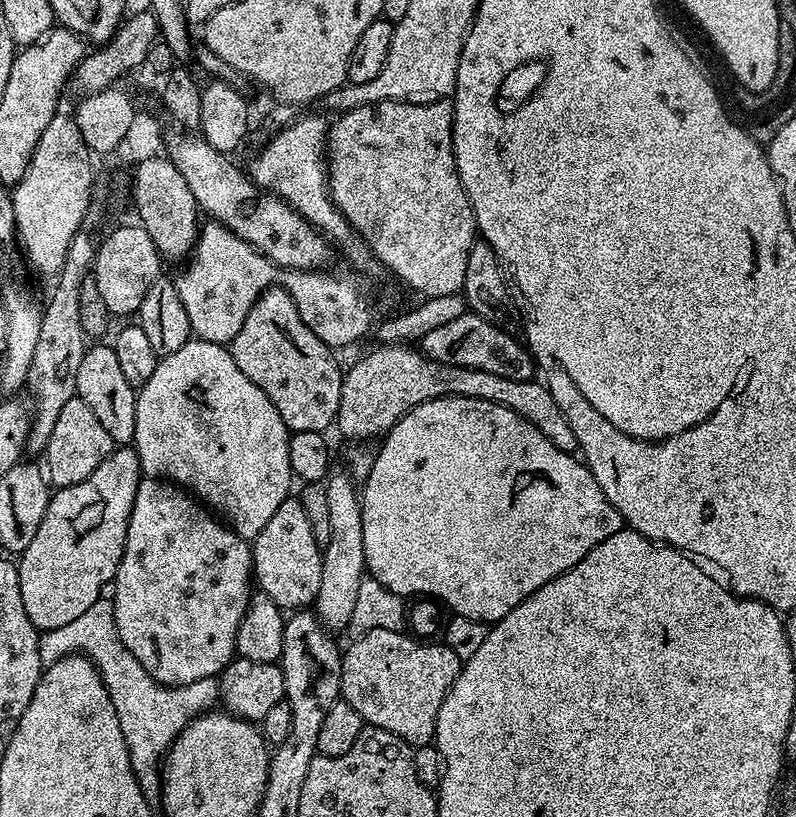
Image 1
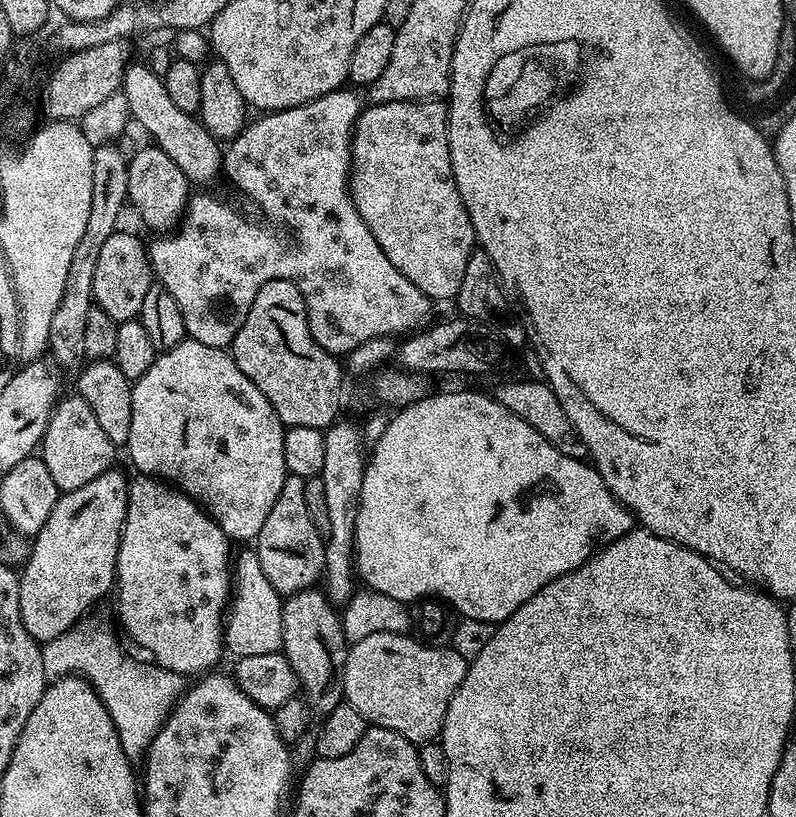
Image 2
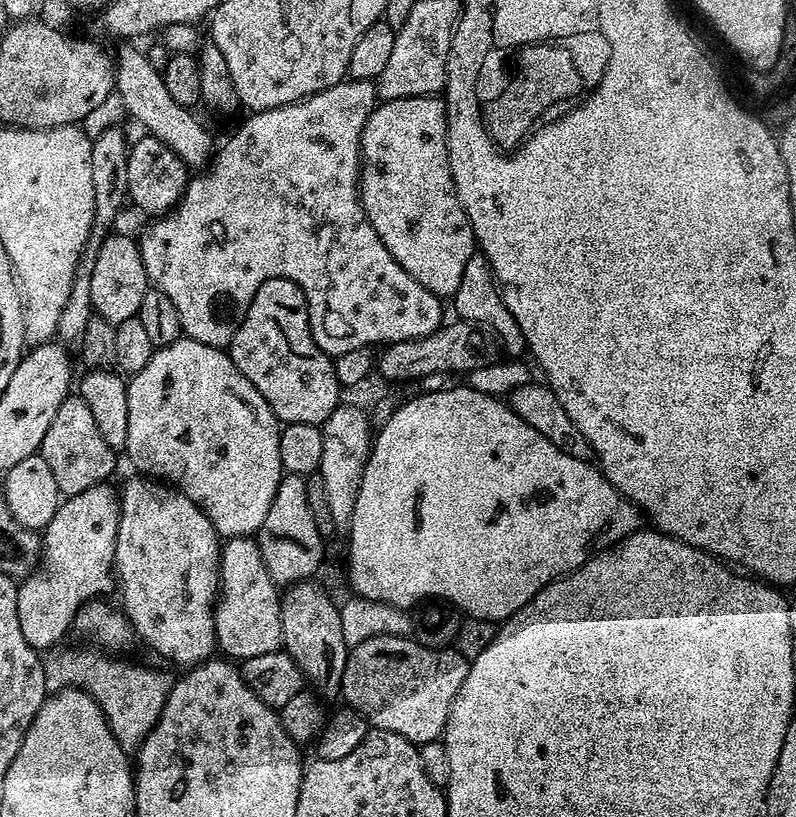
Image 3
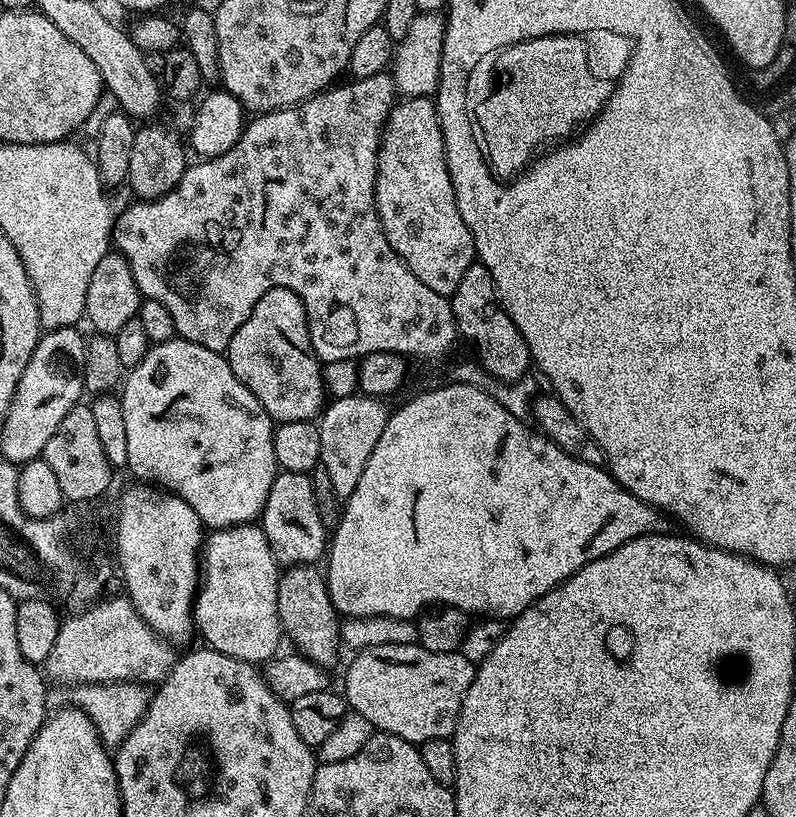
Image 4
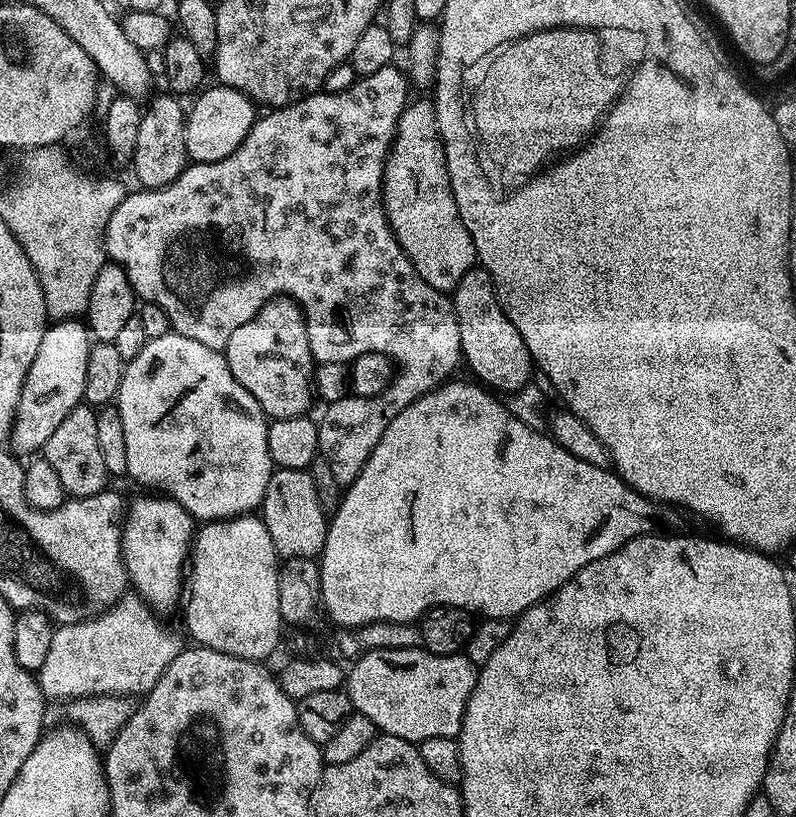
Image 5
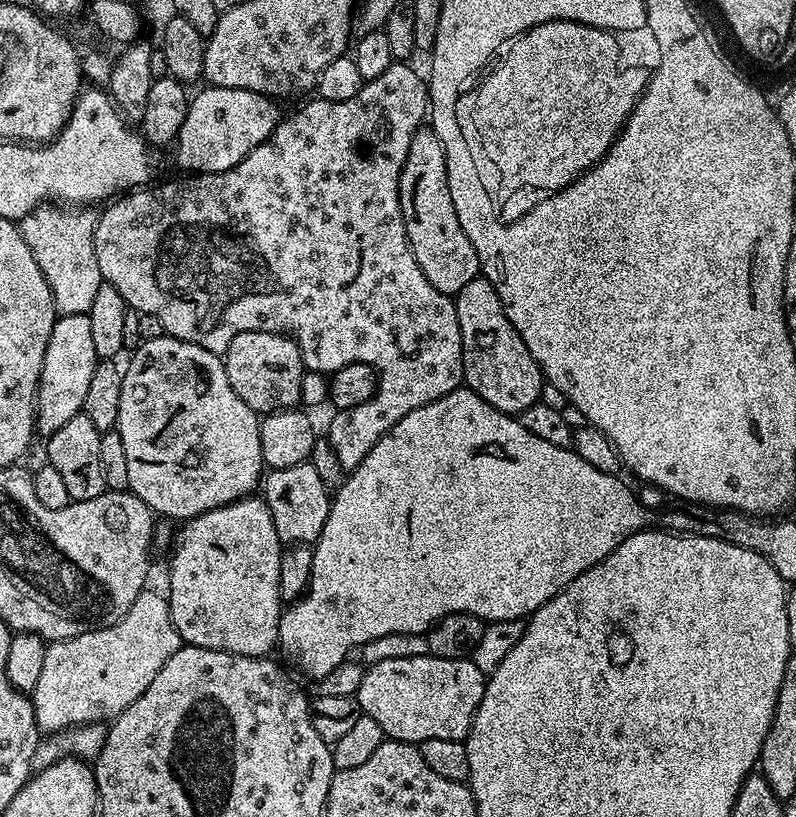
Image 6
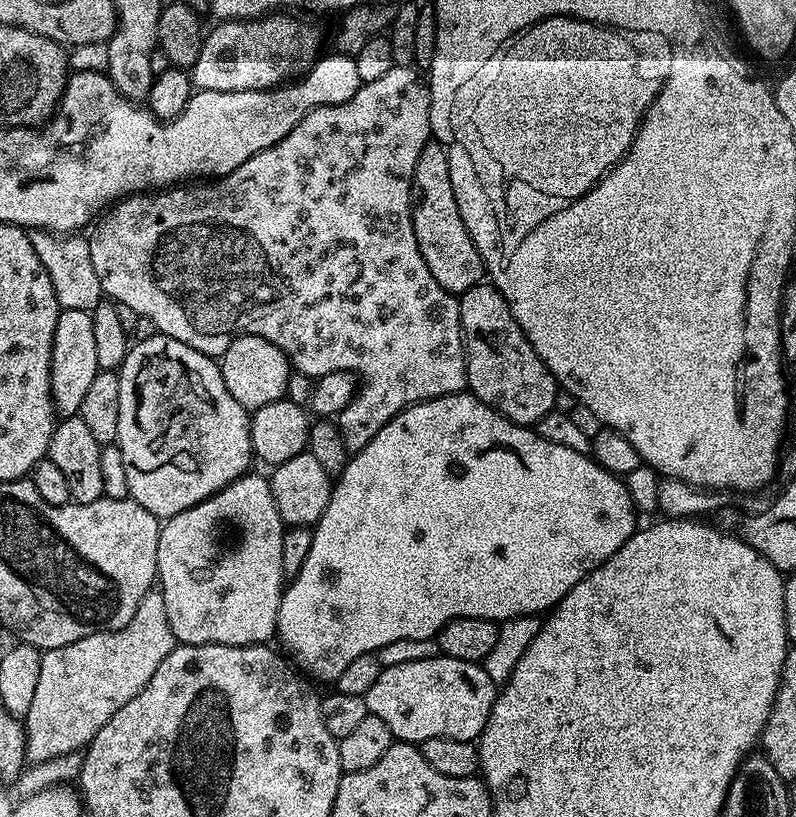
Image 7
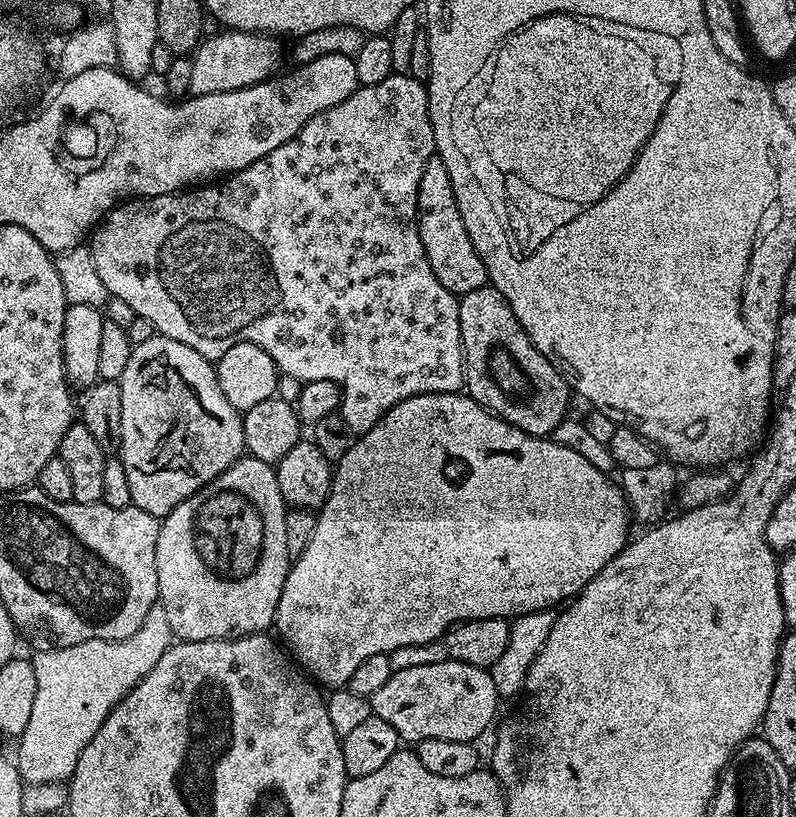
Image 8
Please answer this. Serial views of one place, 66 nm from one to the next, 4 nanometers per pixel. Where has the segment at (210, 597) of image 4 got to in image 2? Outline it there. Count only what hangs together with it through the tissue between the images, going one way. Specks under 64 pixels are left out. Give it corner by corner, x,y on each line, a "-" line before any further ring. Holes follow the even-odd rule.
255,550
239,553
238,559
234,564
234,595
230,600
230,607
226,612
226,623
224,625
224,643
229,653
233,652
233,657
239,658
242,656
253,656
254,654
274,654
281,651
284,646
284,631
282,630
282,610
284,608
284,600
279,592
274,590
274,586
270,586
270,578
266,578
266,574
262,574
262,562
258,562
258,554

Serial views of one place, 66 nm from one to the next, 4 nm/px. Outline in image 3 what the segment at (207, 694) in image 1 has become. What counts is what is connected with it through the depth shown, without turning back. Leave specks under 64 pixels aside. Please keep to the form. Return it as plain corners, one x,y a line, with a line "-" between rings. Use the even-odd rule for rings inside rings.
57,646
43,657
44,677
49,693
55,694
65,686
83,688
104,711
106,722
122,750
132,754
159,722
174,683
173,677
156,668
143,668
140,664
127,664
124,660
111,660
103,651
83,652
80,648

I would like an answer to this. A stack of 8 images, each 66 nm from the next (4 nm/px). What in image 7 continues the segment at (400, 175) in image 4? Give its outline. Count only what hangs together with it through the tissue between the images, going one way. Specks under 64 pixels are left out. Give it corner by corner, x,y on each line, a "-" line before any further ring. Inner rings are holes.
430,142
422,150
414,188
418,193
418,203
412,209
414,238
418,238
418,250
422,250
426,266
430,266
430,274
434,274
442,290
453,294
470,290
485,279
486,273
483,260
462,222
462,214
458,214
458,202
450,182
448,150
443,144

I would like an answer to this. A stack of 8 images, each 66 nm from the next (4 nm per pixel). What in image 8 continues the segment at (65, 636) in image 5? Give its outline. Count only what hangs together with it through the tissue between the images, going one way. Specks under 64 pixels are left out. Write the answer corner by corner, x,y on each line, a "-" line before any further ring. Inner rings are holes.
157,602
146,614
142,626
138,626
138,630
130,634
130,638
87,640
58,650
37,651
36,656
31,657
31,662
34,666
34,678
38,678
38,691
34,697
30,723
18,738
17,744
20,745
16,748
16,756
14,755
16,769
20,771
20,778
25,785
56,786
59,785
59,780
67,781
78,762
81,750
88,745
90,738
94,738
94,734
98,734
102,722
106,722
114,706
122,702
124,695
134,686
138,686
138,682
142,682
142,678
146,678
146,674
150,674
154,666
158,666
158,658
162,658
162,654
166,654
173,643
174,637
170,630
170,621
166,618
166,610

